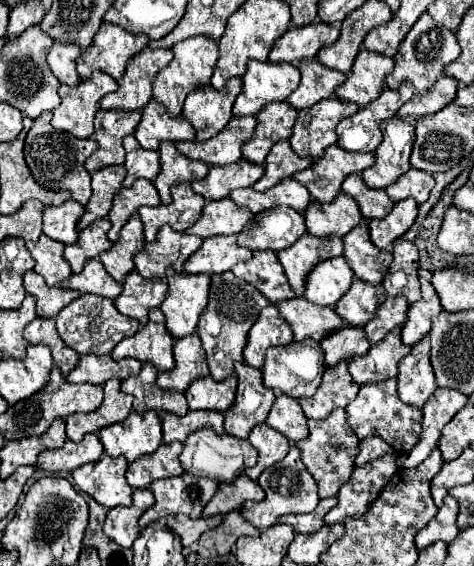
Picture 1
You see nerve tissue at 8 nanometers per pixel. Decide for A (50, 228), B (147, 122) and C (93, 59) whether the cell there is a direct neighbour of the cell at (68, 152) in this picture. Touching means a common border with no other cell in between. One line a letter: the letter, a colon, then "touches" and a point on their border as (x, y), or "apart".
A: touches (77, 201)
B: apart
C: apart

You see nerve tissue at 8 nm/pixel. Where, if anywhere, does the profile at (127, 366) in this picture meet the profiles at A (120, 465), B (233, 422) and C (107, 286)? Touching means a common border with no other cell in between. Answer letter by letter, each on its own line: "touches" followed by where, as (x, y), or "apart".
A: apart
B: apart
C: apart

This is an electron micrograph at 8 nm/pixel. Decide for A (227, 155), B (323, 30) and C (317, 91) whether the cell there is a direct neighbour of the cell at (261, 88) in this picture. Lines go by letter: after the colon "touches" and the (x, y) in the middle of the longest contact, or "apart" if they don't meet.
A: touches (244, 116)
B: touches (281, 62)
C: touches (299, 81)

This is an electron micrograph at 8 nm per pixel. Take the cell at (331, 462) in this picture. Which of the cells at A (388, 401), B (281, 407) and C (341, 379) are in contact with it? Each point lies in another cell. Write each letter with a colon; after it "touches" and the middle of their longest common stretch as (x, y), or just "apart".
A: touches (349, 425)
B: touches (307, 435)
C: touches (327, 415)

